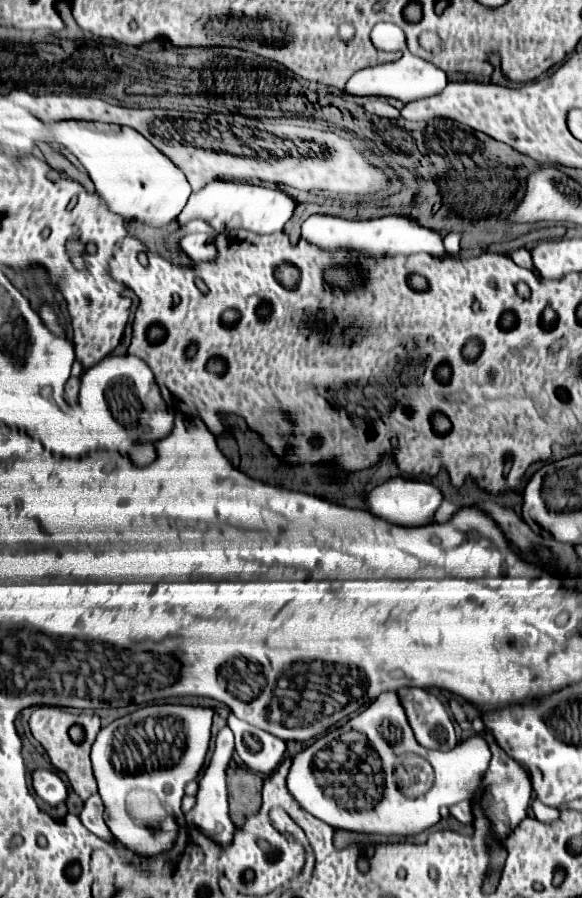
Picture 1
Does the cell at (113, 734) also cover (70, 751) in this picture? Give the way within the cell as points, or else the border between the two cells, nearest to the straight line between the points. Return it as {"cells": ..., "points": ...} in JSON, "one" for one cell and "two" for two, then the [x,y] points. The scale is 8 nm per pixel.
{"cells":"two","points":[[98,793],[98,786],[93,776],[93,767],[90,761],[90,751],[97,734],[102,728]]}

